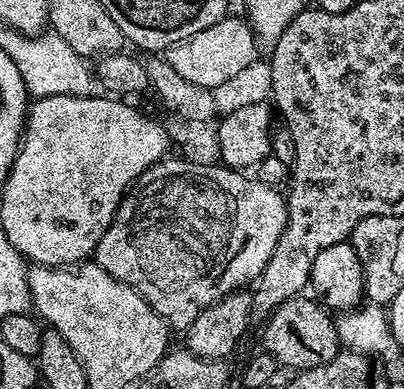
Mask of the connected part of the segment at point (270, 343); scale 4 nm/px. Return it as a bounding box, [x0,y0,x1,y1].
[261,294,342,371]

